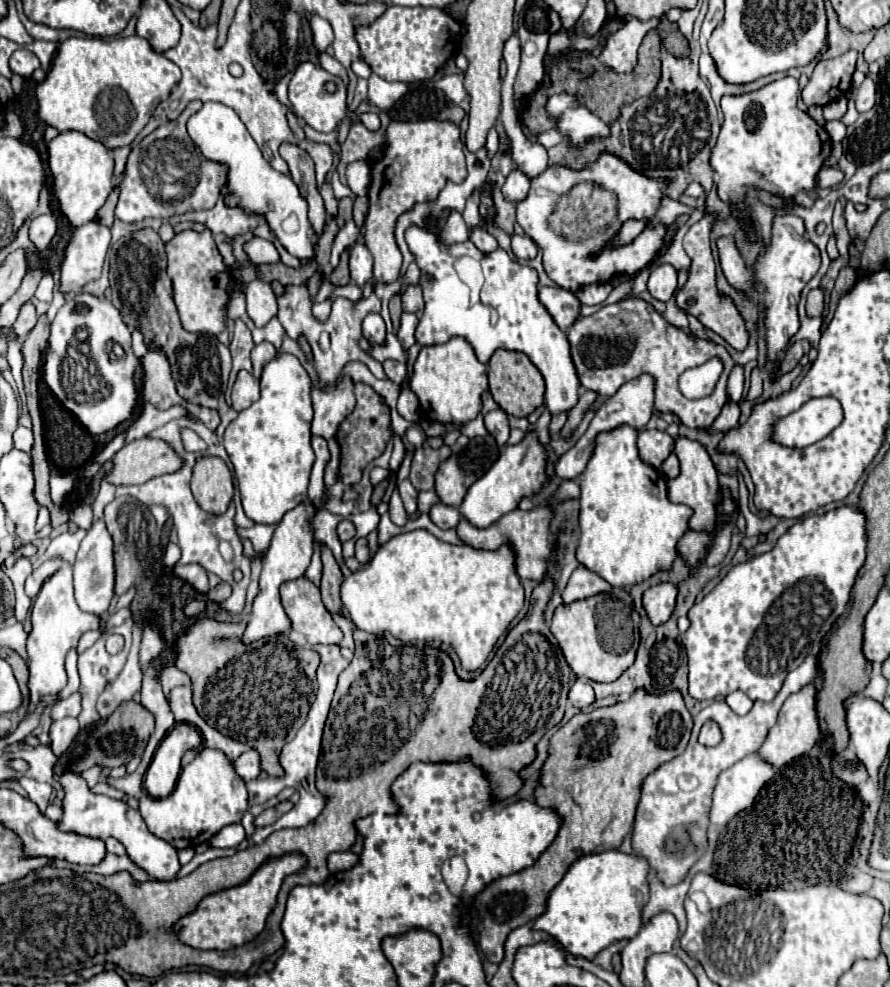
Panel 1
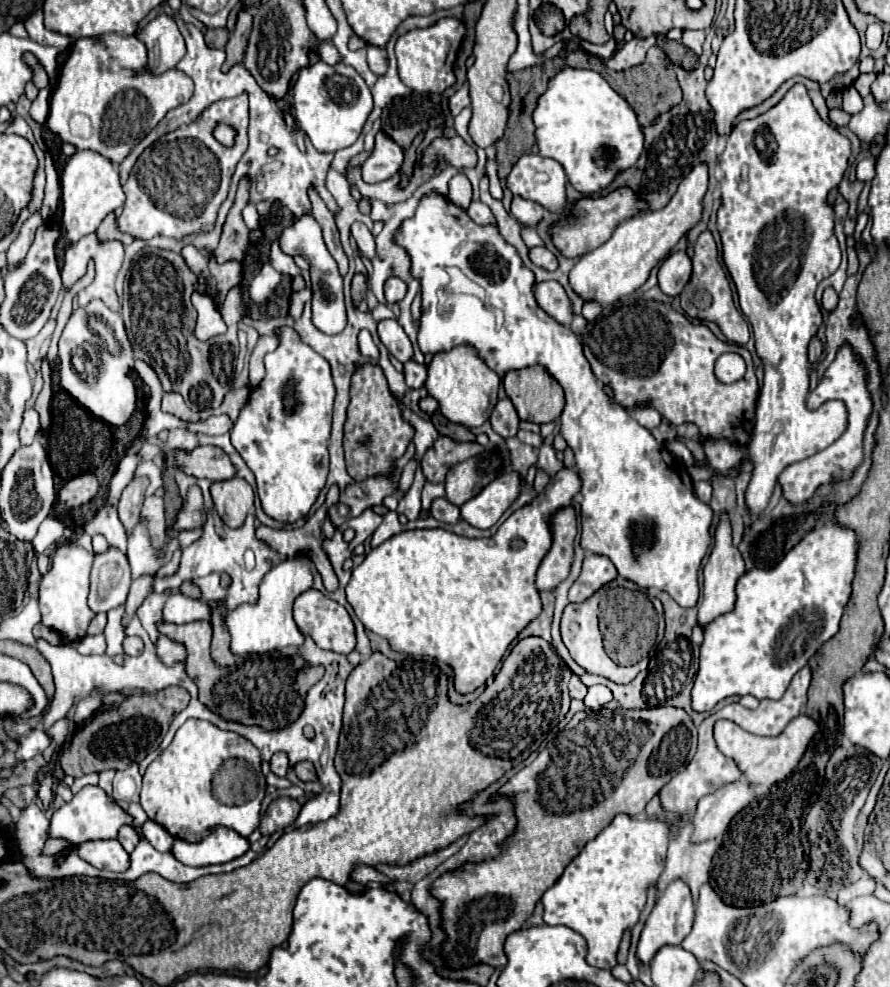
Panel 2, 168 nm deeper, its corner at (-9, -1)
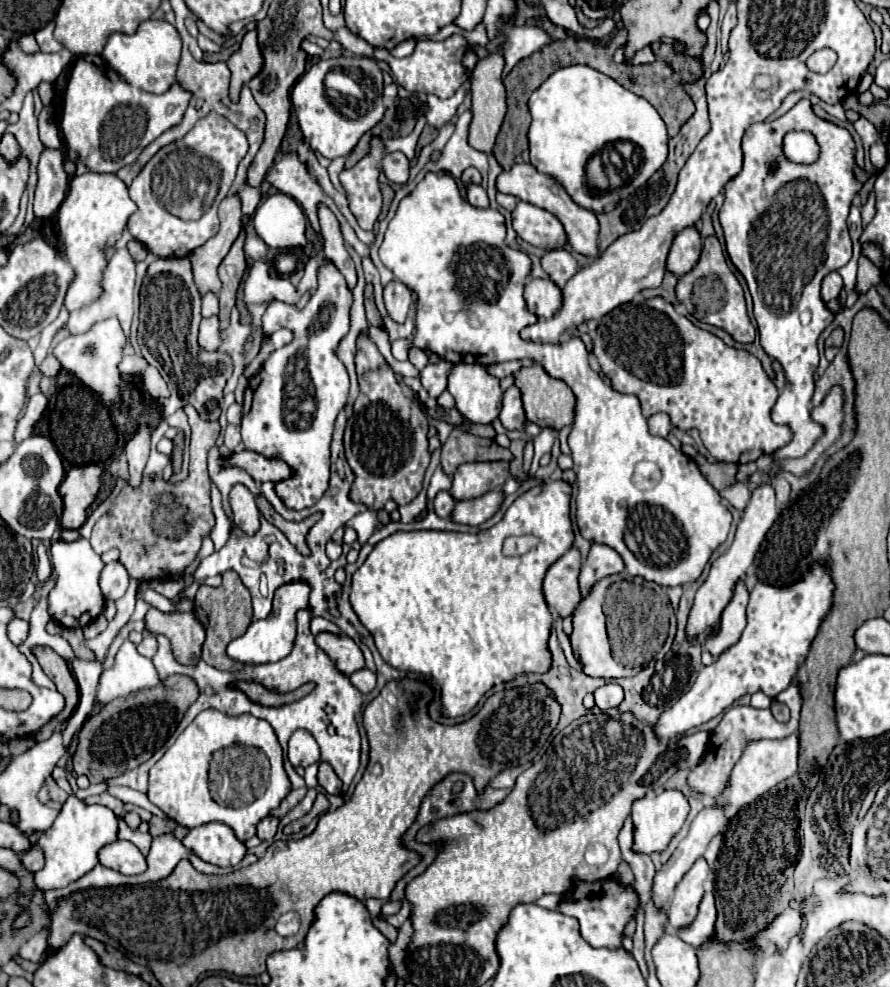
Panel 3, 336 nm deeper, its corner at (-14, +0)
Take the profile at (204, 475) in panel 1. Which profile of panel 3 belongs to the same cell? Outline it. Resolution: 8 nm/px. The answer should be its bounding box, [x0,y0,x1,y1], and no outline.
[230,484,260,536]

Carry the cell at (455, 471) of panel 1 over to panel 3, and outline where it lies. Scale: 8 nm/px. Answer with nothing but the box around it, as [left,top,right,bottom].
[450,462,510,500]

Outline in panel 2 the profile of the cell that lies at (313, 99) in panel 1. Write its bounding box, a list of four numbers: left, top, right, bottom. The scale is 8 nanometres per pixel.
[293,61,373,153]

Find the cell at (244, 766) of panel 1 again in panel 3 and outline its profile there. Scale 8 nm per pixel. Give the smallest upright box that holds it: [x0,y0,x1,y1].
[288,730,320,768]

